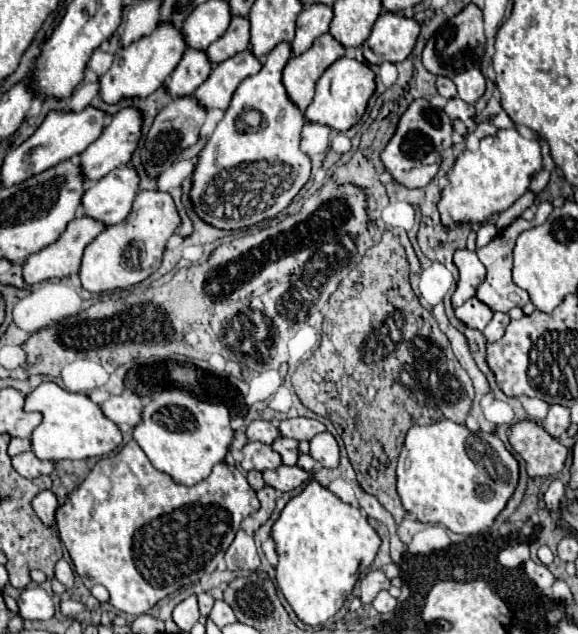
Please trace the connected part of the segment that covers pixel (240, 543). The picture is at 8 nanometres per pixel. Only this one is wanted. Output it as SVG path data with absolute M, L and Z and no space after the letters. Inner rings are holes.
M242 529L236 533L232 545L226 551L226 565L228 565L230 571L256 571L258 569L260 559L258 559L258 553L256 553L256 545L254 543L253 535L246 535Z

